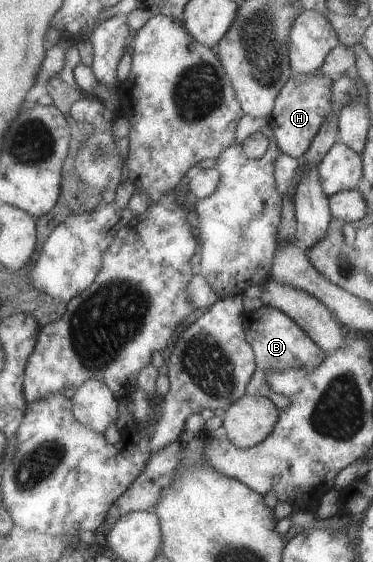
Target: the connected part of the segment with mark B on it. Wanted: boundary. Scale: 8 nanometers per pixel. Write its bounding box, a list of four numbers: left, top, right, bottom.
[244,305,327,410]

